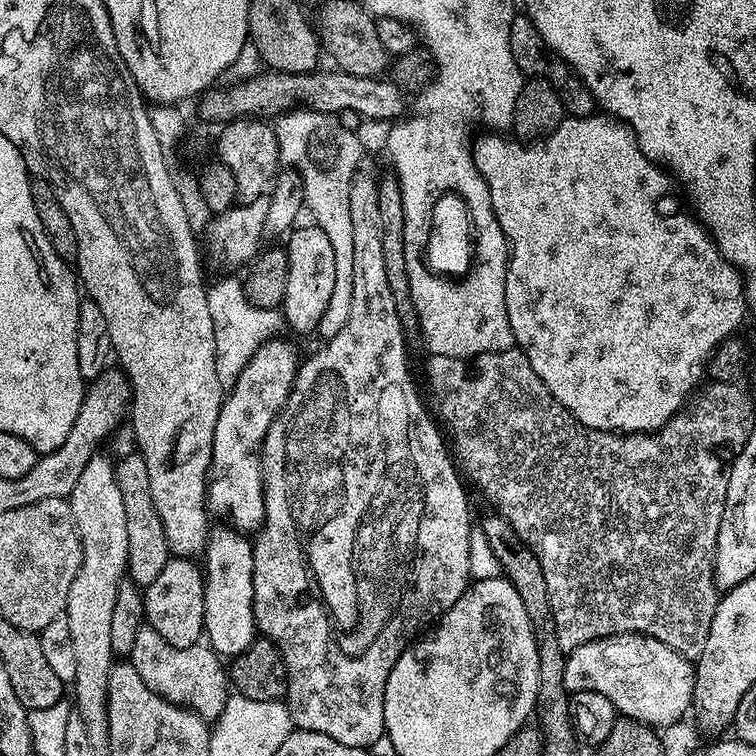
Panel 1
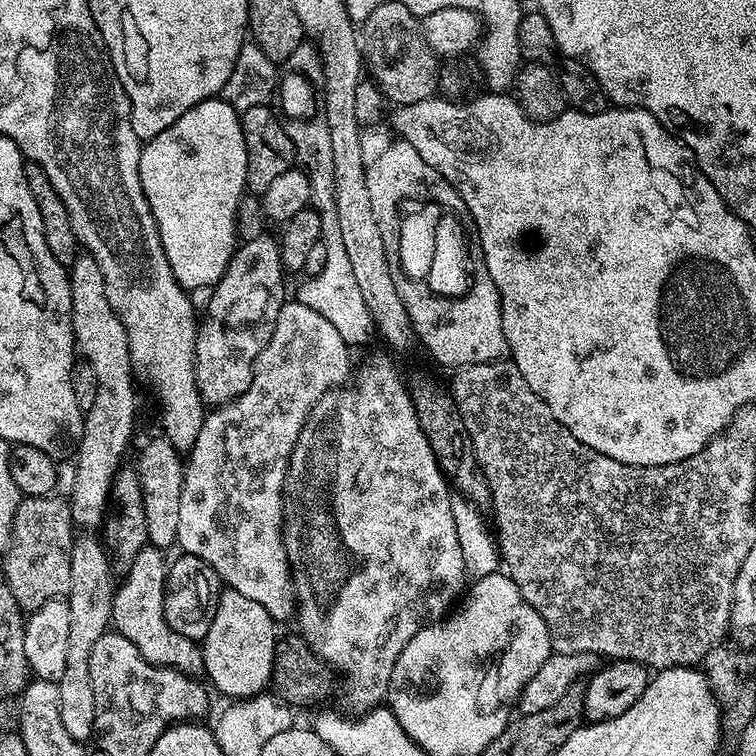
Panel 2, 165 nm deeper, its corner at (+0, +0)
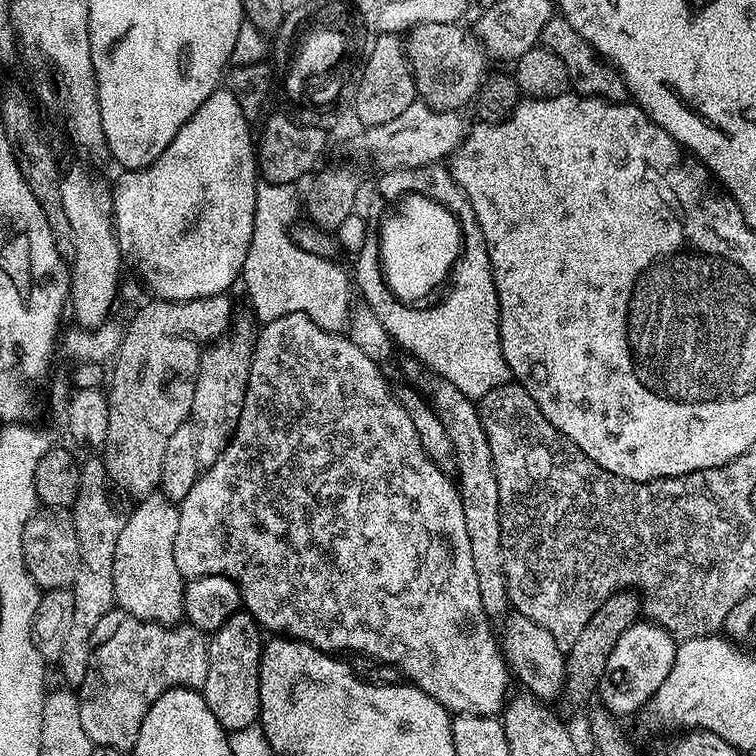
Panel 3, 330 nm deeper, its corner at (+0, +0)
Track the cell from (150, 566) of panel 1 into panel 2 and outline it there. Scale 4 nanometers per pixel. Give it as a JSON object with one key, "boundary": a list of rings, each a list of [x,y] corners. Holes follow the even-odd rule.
{"boundary":[[[156,434],[141,450],[140,457],[134,461],[134,467],[142,486],[148,544],[157,549],[168,550],[168,547],[176,544],[178,538],[178,506],[182,502],[182,482],[186,467],[182,453],[163,434]]]}

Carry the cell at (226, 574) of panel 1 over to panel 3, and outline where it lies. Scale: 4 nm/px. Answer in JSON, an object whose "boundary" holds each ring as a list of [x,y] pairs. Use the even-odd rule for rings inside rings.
{"boundary":[[[246,610],[234,613],[217,632],[211,633],[208,642],[208,673],[202,689],[204,701],[210,706],[214,718],[229,733],[251,728],[260,714],[258,698],[258,670],[262,629]]]}

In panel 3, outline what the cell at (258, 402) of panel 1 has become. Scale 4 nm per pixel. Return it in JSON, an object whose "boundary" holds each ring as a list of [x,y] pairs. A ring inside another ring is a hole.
{"boundary":[[[286,314],[282,318],[271,320],[270,323],[263,325],[259,329],[256,345],[252,348],[252,361],[248,370],[248,385],[244,391],[244,405],[240,411],[238,426],[231,438],[228,439],[228,444],[222,450],[218,462],[214,462],[210,467],[203,469],[199,478],[194,482],[194,486],[190,486],[190,494],[186,494],[186,498],[179,501],[178,530],[173,540],[174,563],[185,581],[193,580],[199,576],[209,576],[210,574],[218,574],[219,576],[235,580],[240,591],[243,607],[254,617],[261,629],[268,631],[269,628],[272,634],[291,636],[294,640],[301,640],[310,646],[314,646],[319,652],[327,652],[329,654],[352,652],[351,654],[372,656],[375,660],[390,662],[393,666],[399,668],[401,673],[415,687],[422,689],[426,694],[430,694],[430,698],[434,698],[434,702],[438,702],[448,709],[449,713],[462,716],[496,716],[503,713],[504,705],[510,696],[510,691],[508,692],[510,669],[502,655],[501,649],[497,645],[496,648],[492,645],[492,628],[488,625],[491,624],[490,617],[484,612],[482,594],[478,594],[478,578],[474,574],[474,558],[470,558],[470,537],[466,534],[466,517],[462,515],[460,489],[454,483],[453,477],[449,473],[447,476],[428,457],[428,452],[424,449],[423,442],[420,441],[420,432],[416,429],[416,424],[412,421],[411,414],[392,397],[392,392],[388,389],[388,380],[380,373],[380,370],[382,370],[381,365],[371,361],[370,358],[366,358],[358,346],[351,343],[347,335],[327,332],[325,328],[318,326],[313,320],[306,318],[302,314]]]}

